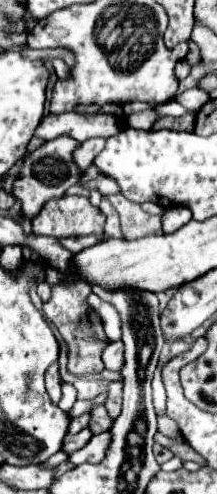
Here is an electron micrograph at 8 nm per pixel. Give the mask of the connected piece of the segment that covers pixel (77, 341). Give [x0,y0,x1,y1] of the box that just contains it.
[42,279,110,375]

